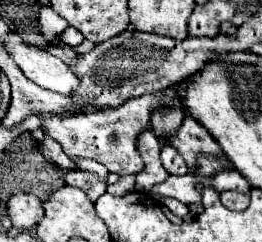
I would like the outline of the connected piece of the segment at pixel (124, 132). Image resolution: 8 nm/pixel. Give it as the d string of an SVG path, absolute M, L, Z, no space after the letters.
M170 87L162 93L146 93L138 99L130 99L120 107L92 111L92 113L80 113L66 119L58 119L50 113L34 113L42 117L42 131L46 137L54 139L62 145L62 151L70 159L94 159L102 163L110 173L116 175L134 175L142 171L142 159L136 151L136 137L142 129L150 127L150 115L154 109L172 105L176 97L176 87Z

